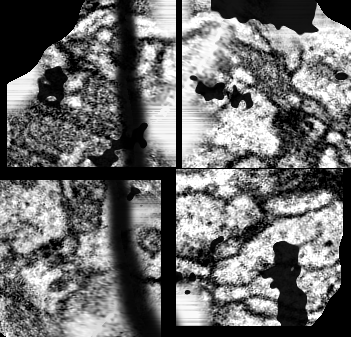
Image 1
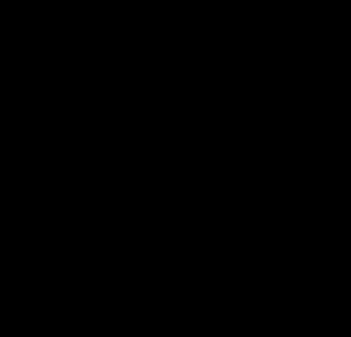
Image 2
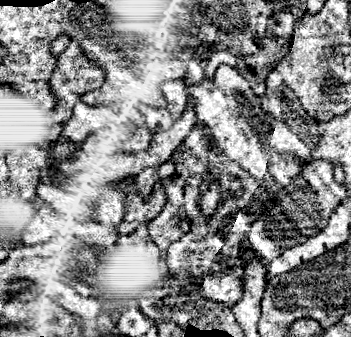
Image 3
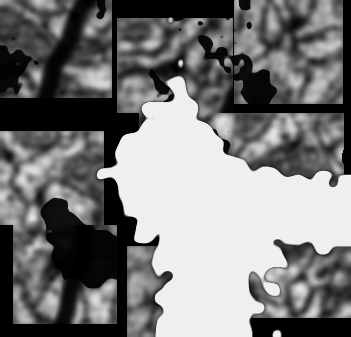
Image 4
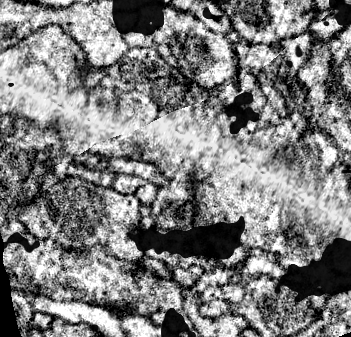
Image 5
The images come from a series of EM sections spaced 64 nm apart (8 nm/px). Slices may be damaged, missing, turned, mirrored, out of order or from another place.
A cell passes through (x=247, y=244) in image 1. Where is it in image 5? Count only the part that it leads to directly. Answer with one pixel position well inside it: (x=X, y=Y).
(x=277, y=307)

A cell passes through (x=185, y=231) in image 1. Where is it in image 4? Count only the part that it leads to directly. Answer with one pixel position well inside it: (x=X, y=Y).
(x=138, y=33)

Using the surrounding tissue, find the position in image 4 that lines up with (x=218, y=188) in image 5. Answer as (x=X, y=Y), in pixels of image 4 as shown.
(x=147, y=82)

